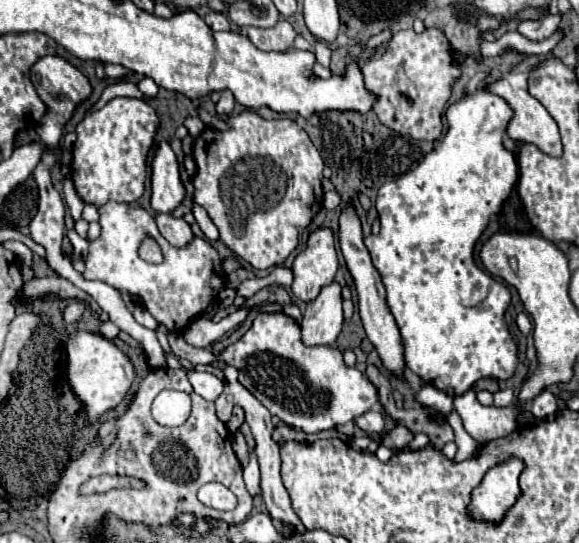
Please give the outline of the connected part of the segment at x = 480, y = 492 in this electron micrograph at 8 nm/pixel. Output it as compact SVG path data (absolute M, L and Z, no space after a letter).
M510 457L494 467L490 467L482 483L472 491L468 517L480 523L500 523L508 509L520 497L518 477L524 469L524 461Z

